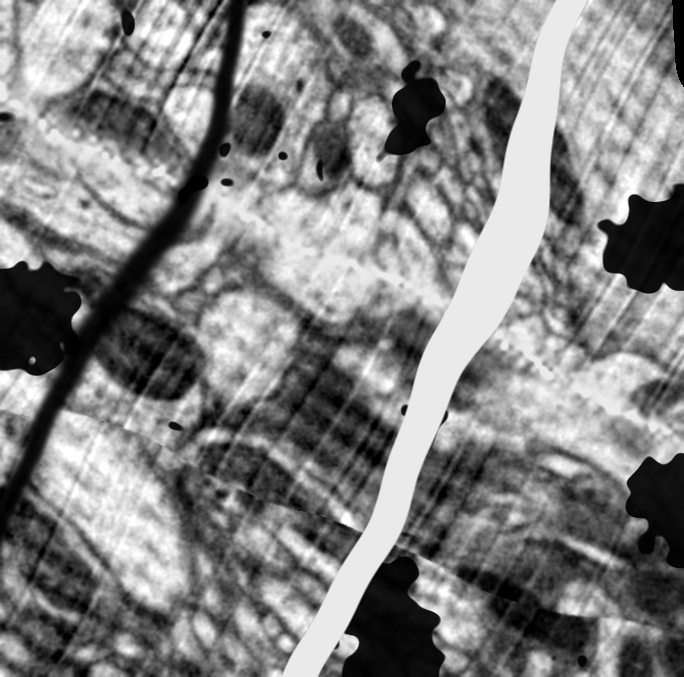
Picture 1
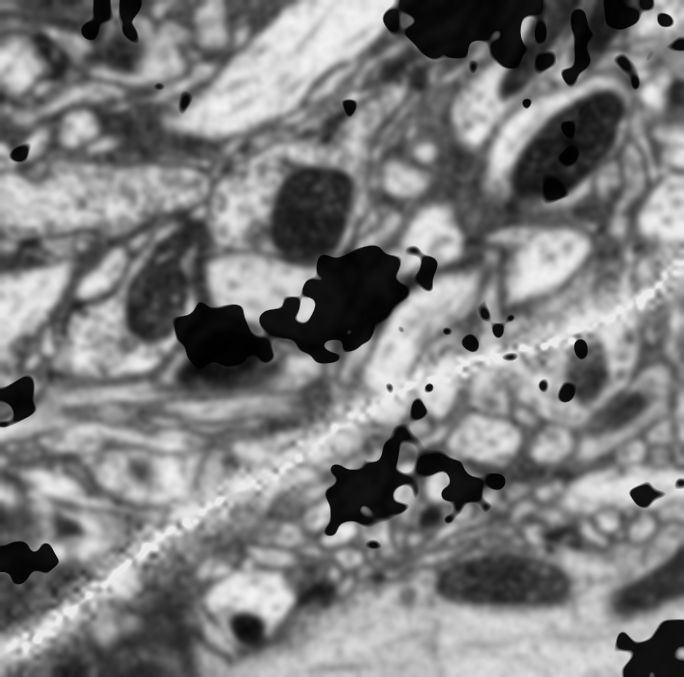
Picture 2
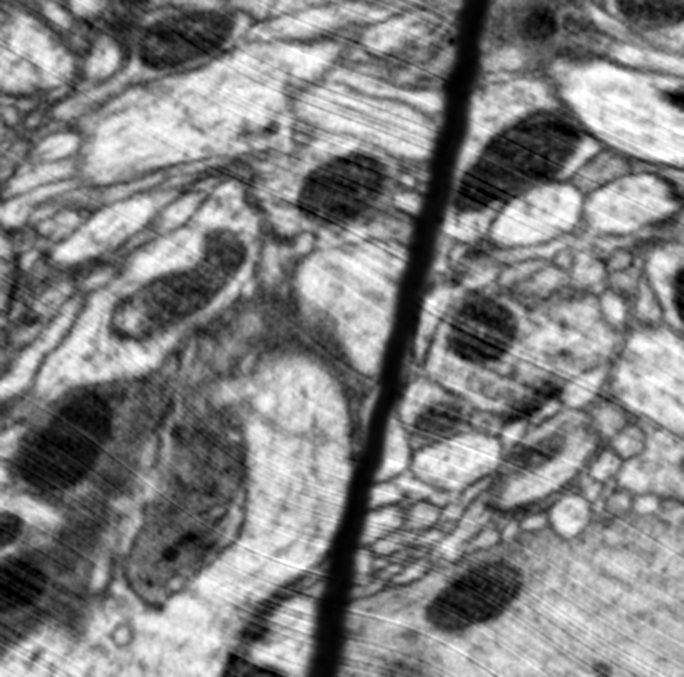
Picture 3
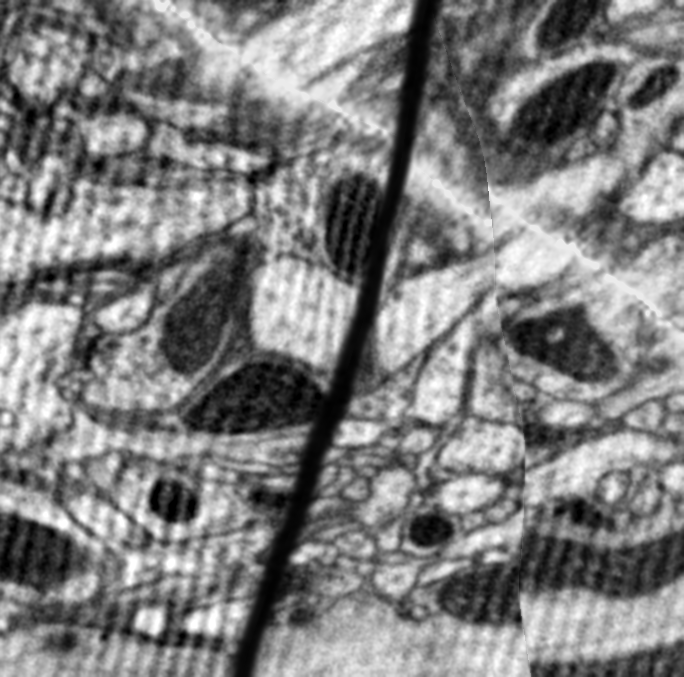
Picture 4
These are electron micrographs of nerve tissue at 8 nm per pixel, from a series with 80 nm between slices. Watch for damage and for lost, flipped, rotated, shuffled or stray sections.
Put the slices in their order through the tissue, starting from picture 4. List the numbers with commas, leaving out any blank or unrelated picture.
4, 2, 1, 3

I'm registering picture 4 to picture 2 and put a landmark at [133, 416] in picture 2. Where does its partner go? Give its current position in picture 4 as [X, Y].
[158, 449]

